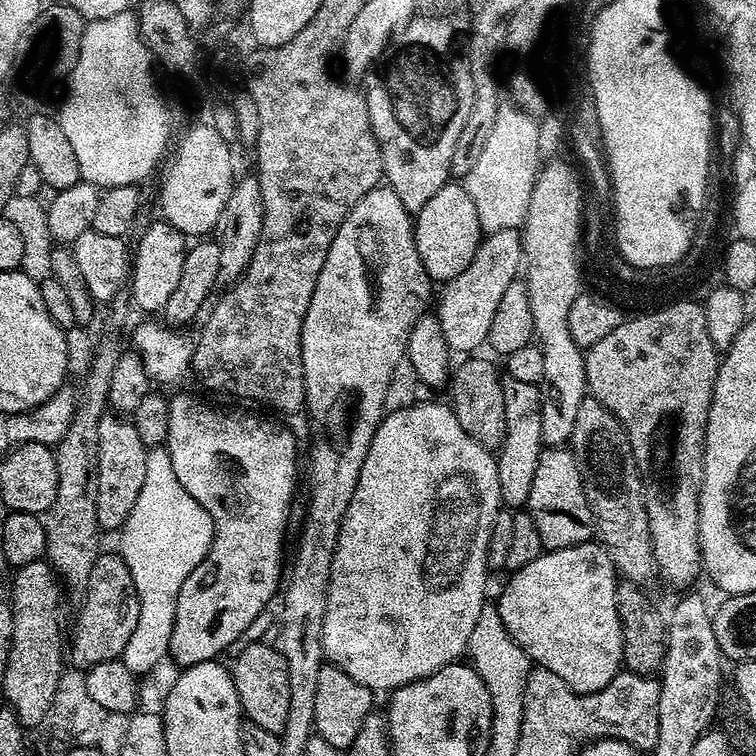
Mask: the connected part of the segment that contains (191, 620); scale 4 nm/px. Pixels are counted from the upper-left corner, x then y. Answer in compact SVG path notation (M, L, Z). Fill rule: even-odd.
M180 392L176 397L173 395L168 405L170 406L170 430L166 447L170 454L170 462L174 465L174 474L178 474L178 482L186 486L186 494L190 494L190 498L198 501L214 522L214 538L206 558L202 558L202 562L194 566L190 578L186 578L186 582L182 582L182 590L178 590L178 606L174 614L174 630L170 634L168 651L170 660L180 664L181 669L185 669L198 662L217 659L221 654L227 653L228 647L246 630L246 626L253 622L254 618L266 612L267 604L275 596L277 599L278 589L282 584L280 563L284 560L284 531L288 528L288 515L292 512L292 494L296 490L296 440L292 437L290 429L283 428L282 425L275 424L272 420L263 420L262 417L251 416L248 412L219 412L218 409L211 408L210 405L203 404L200 400L195 400L188 392Z

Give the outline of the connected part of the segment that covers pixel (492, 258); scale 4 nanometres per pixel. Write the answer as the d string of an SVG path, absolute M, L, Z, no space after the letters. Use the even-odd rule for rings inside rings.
M514 228L492 232L481 239L470 266L441 287L443 290L436 315L451 351L470 354L487 343L499 299L510 286L510 282L517 279L522 263L521 233Z

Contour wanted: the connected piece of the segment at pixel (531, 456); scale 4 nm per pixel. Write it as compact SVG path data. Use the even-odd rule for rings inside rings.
M504 380L504 401L506 402L506 430L504 441L501 442L496 465L498 466L498 486L500 487L501 501L509 509L520 510L527 505L530 485L534 483L534 470L540 465L540 453L542 451L542 398L540 397L539 384L530 382L518 382L517 380Z

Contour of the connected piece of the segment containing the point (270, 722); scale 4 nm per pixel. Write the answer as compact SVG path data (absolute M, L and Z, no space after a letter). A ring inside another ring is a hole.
M259 642L246 646L231 661L232 681L238 690L241 713L250 722L277 734L286 726L286 713L290 710L290 674L286 674L286 658L279 647Z

